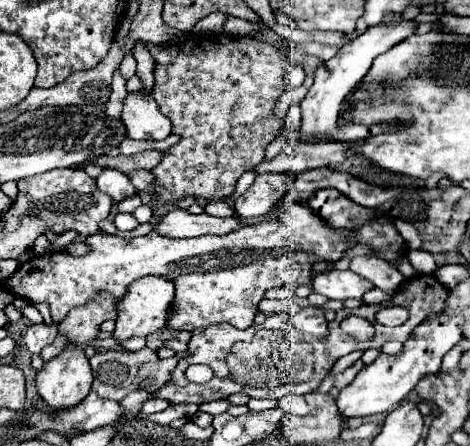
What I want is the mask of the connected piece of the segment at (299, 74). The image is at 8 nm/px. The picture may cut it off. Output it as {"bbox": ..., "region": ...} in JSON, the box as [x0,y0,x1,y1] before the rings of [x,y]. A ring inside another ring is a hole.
{"bbox":[285,69,305,89],"region":[[[289,69],[287,77],[285,77],[285,85],[287,89],[295,89],[305,81],[305,71],[303,69]]]}

